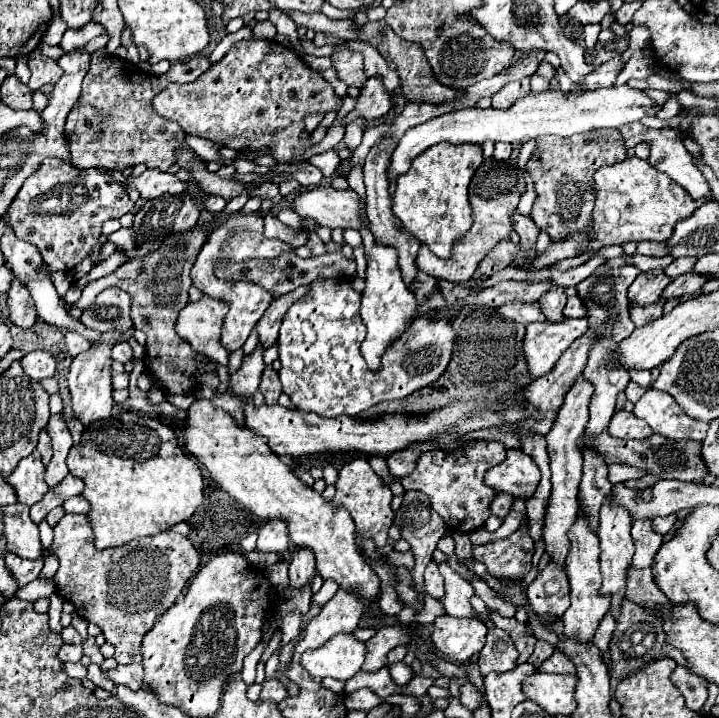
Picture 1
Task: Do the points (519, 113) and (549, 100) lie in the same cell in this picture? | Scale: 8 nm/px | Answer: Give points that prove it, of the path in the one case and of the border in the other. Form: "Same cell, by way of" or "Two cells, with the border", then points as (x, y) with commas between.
Same cell, by way of (532, 105)

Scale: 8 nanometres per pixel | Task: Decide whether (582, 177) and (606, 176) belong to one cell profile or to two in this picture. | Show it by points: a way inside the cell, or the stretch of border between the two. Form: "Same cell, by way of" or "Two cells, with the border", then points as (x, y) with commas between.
Two cells, with the border (552, 242), (560, 242), (560, 240), (574, 234), (579, 234), (591, 226), (592, 212), (596, 201), (594, 174), (601, 167), (614, 165), (627, 158)

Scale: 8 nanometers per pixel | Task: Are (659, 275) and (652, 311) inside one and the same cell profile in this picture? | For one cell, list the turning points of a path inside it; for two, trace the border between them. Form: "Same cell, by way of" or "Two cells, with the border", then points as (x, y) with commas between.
Two cells, with the border (631, 303), (647, 306), (649, 305), (649, 303), (655, 303), (655, 301), (658, 301), (660, 298), (662, 298)

